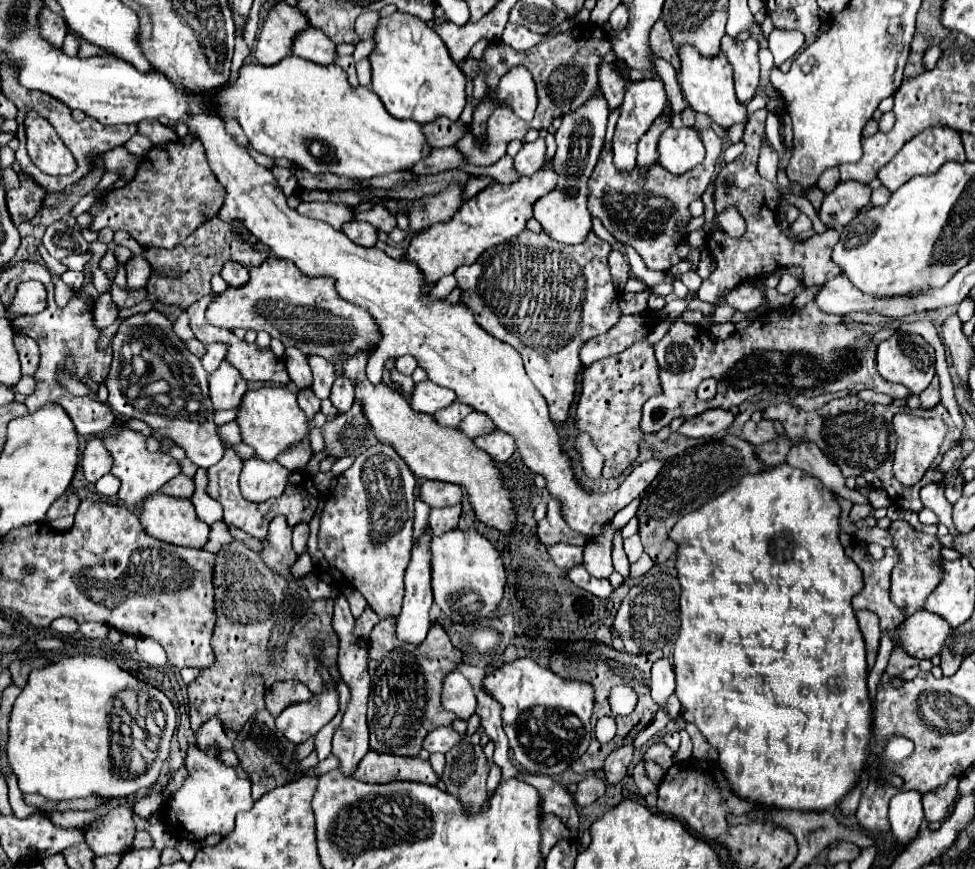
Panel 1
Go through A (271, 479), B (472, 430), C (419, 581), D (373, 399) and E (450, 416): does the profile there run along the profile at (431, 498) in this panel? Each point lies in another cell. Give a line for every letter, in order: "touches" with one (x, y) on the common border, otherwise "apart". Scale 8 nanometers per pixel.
A: apart
B: apart
C: apart
D: touches (444, 481)
E: apart

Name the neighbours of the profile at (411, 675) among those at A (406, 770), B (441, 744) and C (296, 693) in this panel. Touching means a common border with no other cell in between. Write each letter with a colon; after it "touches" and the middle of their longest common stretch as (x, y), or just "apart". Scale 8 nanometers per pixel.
A: touches (393, 754)
B: touches (432, 731)
C: apart

